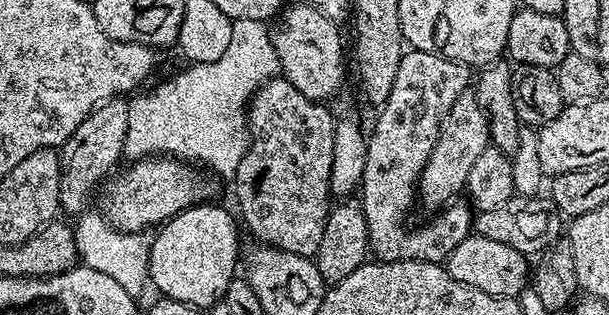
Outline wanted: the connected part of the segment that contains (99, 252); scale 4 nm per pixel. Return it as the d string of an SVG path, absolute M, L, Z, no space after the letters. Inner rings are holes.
M86 211L77 218L78 225L73 226L74 238L78 243L78 256L81 264L92 267L92 271L100 271L104 275L116 279L124 291L138 295L142 288L148 285L148 270L150 267L150 242L149 232L122 233L107 225L106 218L101 212Z

